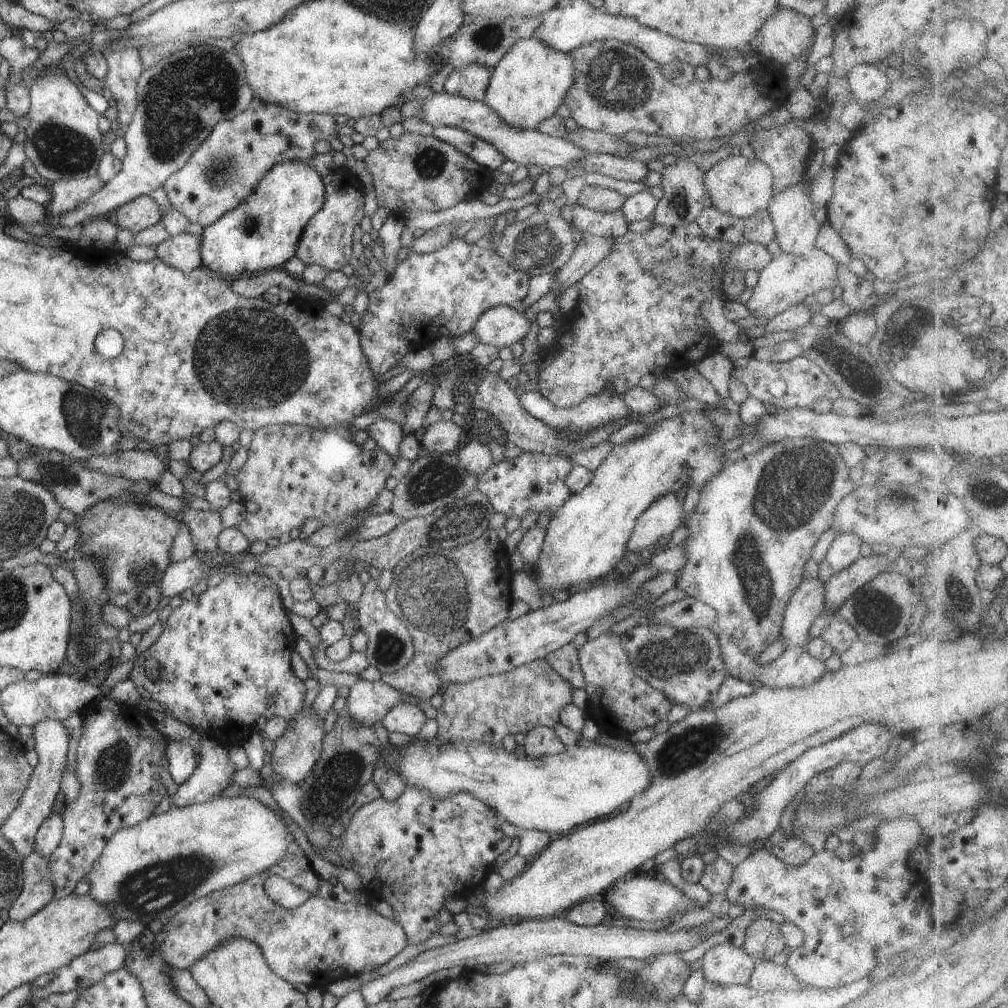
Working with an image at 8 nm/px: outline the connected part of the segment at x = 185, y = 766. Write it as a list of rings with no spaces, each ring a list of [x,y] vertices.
[[[168,740],[166,749],[166,767],[171,775],[172,781],[176,785],[185,782],[193,770],[195,770],[197,762],[195,762],[195,752],[187,741]]]

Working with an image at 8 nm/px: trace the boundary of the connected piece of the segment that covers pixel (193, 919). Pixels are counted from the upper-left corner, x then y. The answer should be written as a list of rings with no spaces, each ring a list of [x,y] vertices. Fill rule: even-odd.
[[[293,840],[289,843],[286,853],[273,866],[246,878],[243,882],[196,898],[191,904],[187,904],[164,921],[159,932],[149,936],[154,940],[162,959],[174,969],[188,969],[191,964],[218,947],[220,943],[231,937],[241,937],[254,942],[261,949],[268,967],[279,978],[292,985],[301,983],[308,987],[317,987],[321,991],[333,981],[372,972],[405,948],[406,936],[401,925],[395,920],[382,917],[373,911],[368,903],[364,905],[351,901],[341,903],[333,896],[328,898],[315,896],[319,879],[301,847]],[[271,874],[285,878],[287,882],[309,892],[310,896],[293,909],[284,908],[277,902],[271,901],[263,891],[263,881]]]

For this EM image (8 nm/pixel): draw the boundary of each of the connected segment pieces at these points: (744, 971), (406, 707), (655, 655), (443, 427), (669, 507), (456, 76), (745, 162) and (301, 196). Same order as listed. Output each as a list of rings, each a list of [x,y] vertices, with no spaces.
[[[719,943],[701,956],[704,980],[716,985],[745,985],[754,966],[755,960],[731,943]]]
[[[401,703],[387,711],[380,723],[386,729],[387,734],[401,732],[401,734],[413,737],[418,734],[418,730],[423,726],[425,720],[425,715],[417,705]]]
[[[640,623],[625,630],[620,635],[621,646],[625,649],[632,671],[651,688],[664,694],[671,705],[687,706],[687,710],[699,708],[716,698],[723,679],[728,676],[720,653],[717,635],[709,628],[695,627],[677,630],[669,625],[651,625]]]
[[[435,421],[418,435],[422,451],[453,453],[464,442],[465,429],[452,421]]]
[[[674,492],[658,496],[637,518],[623,552],[637,552],[655,544],[658,538],[669,538],[682,522],[682,503]]]
[[[469,63],[453,69],[444,81],[443,91],[448,95],[481,101],[490,79],[491,70],[479,63]]]
[[[728,155],[704,172],[702,179],[712,206],[720,213],[727,213],[740,219],[765,210],[773,196],[771,169],[757,158],[747,159],[742,155]]]
[[[305,162],[275,163],[251,194],[203,228],[198,246],[201,265],[218,276],[282,268],[295,254],[306,222],[322,207],[325,195],[322,178]]]

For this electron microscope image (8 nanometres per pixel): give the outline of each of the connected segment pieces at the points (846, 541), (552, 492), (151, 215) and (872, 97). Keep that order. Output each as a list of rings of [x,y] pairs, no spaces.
[[[844,532],[835,535],[830,542],[825,554],[826,564],[837,572],[847,568],[854,560],[863,553],[865,547],[861,539],[852,532]]]
[[[521,451],[518,456],[487,467],[487,470],[477,476],[476,489],[489,499],[494,512],[501,512],[507,518],[519,517],[527,511],[539,514],[543,509],[548,510],[551,516],[571,494],[564,480],[573,462],[555,455]]]
[[[139,195],[113,210],[110,218],[120,228],[132,233],[160,222],[161,212],[149,195]]]
[[[876,63],[853,65],[846,74],[846,81],[855,100],[862,103],[876,104],[887,95],[889,81]]]

